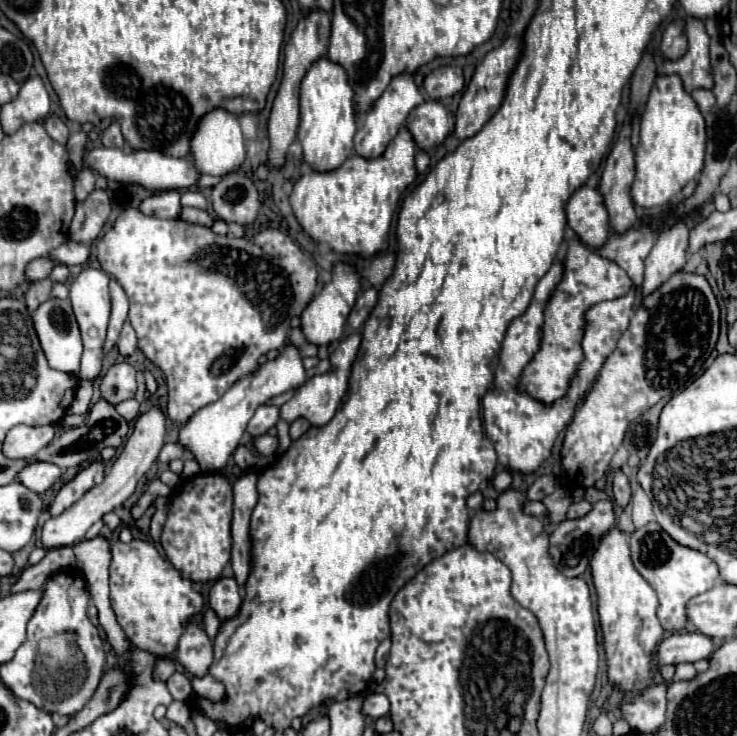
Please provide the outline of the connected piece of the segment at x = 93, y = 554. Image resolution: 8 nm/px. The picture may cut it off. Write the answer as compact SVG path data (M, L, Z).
M98 534L92 540L84 540L80 544L74 544L76 554L76 566L82 572L82 576L88 582L88 590L92 594L92 602L98 608L98 620L108 634L110 644L116 652L126 652L130 648L130 642L126 634L120 630L116 616L112 614L110 598L108 598L108 568L112 560L108 538Z

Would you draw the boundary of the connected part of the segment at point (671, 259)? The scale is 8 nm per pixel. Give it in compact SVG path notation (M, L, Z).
M676 222L672 230L664 230L658 234L654 248L646 258L644 282L640 286L640 294L648 296L656 292L674 272L678 272L686 264L686 246L688 246L688 228L686 222Z

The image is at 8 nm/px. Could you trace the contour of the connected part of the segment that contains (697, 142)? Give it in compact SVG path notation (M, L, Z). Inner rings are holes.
M658 76L642 112L640 144L636 148L636 180L630 192L632 202L646 210L656 210L674 202L682 188L700 174L704 150L706 128L696 102L684 90L678 76Z

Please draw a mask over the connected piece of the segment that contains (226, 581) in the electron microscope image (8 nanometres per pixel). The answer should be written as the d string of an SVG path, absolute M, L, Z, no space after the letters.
M222 576L220 580L216 580L216 584L210 588L210 598L208 604L210 608L218 614L220 620L224 618L232 618L232 614L236 614L236 610L240 610L240 586L236 584L234 578L230 576Z

